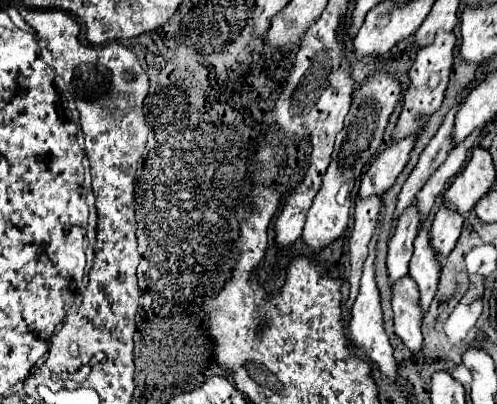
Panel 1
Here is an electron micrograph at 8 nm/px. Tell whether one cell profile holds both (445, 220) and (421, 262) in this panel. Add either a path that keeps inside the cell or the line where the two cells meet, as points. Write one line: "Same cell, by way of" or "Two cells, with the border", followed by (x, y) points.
Two cells, with the border (429, 231), (431, 248), (434, 250), (435, 256), (439, 260), (442, 260)

